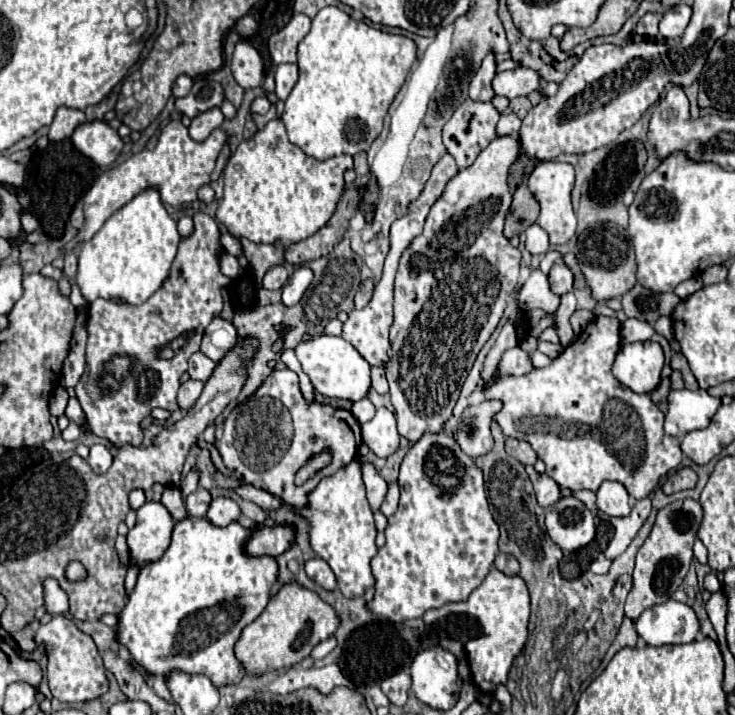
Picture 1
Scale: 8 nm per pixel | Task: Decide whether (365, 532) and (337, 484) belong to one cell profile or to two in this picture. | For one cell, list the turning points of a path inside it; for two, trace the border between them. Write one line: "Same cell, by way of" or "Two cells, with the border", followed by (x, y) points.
Same cell, by way of (359, 531)

